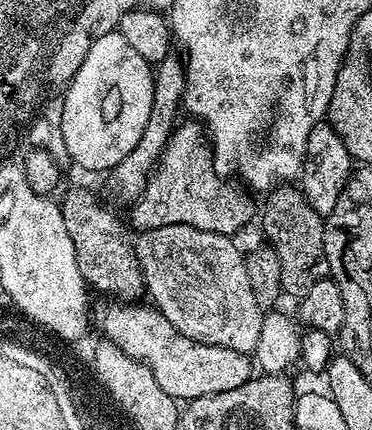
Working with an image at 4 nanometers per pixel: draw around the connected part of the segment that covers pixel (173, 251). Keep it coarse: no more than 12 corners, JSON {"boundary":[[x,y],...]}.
{"boundary":[[142,231],[150,301],[177,332],[251,354],[264,311],[234,237]]}

